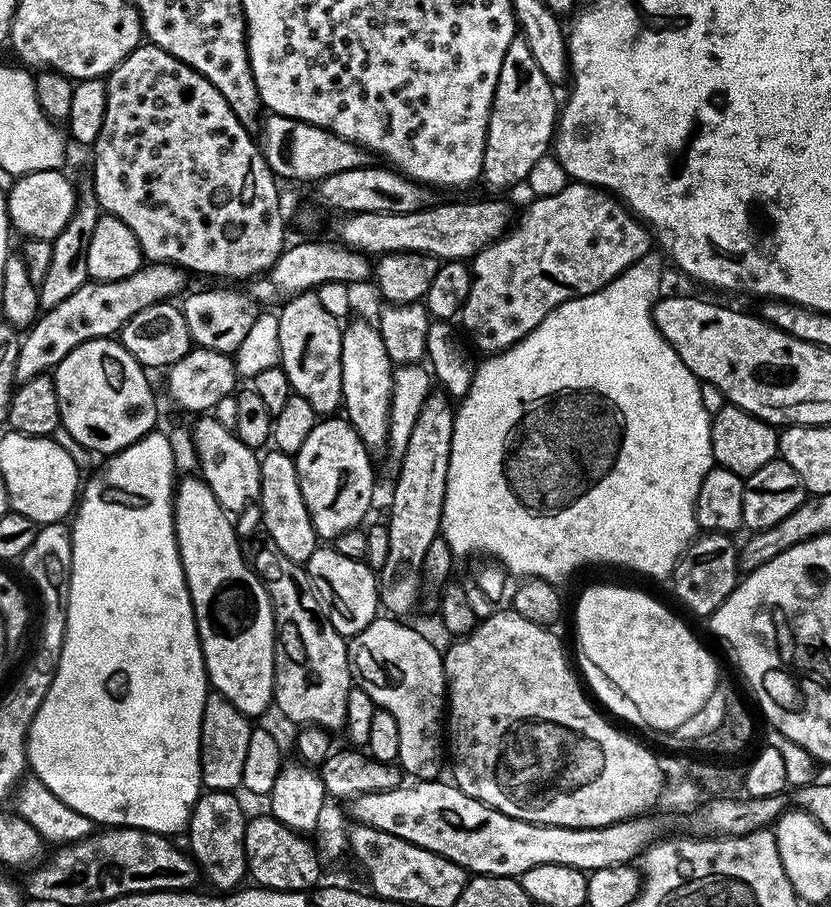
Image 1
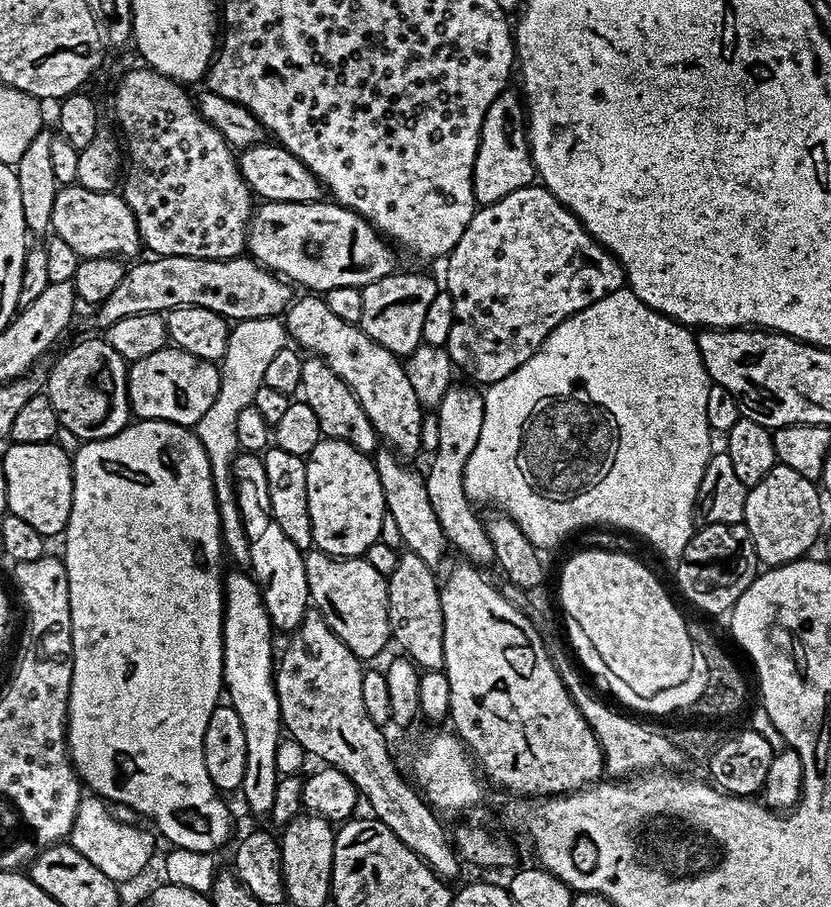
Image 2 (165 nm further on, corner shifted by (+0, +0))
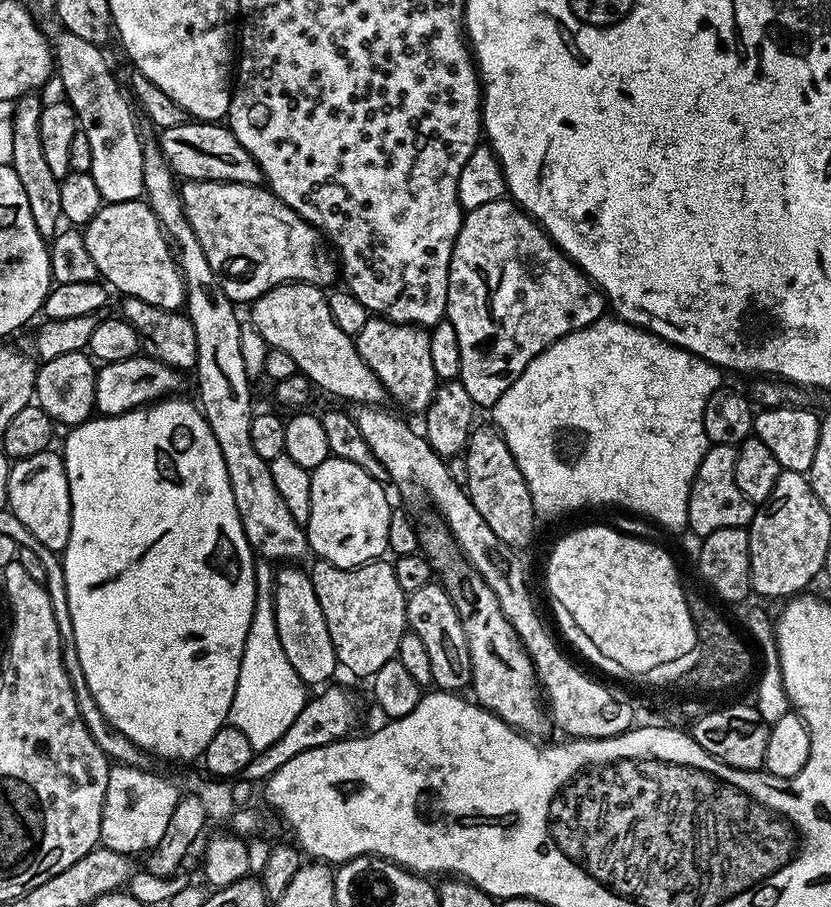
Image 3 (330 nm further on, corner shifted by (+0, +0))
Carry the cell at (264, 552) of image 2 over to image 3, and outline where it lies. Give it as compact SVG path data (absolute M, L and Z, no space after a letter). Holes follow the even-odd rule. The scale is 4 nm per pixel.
M286 564L275 573L273 608L276 630L284 653L299 678L307 686L322 686L329 683L334 672L337 672L339 660L326 627L322 606L314 592L311 575L305 569L302 571L298 568L297 565Z

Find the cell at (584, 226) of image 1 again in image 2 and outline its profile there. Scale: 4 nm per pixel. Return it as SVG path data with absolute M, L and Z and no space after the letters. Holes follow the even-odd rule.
M536 182L522 190L514 190L514 194L506 194L506 198L502 198L498 202L477 207L462 238L458 238L458 242L448 253L446 263L448 263L448 269L445 270L442 280L444 284L448 283L445 284L446 290L454 302L454 318L456 319L452 324L450 338L446 345L448 357L459 371L461 368L469 376L469 378L467 377L469 381L480 386L498 382L502 378L506 378L506 374L514 374L514 370L518 370L518 366L522 366L522 362L526 362L526 358L533 356L542 346L544 339L562 322L566 322L566 318L586 310L586 306L598 302L598 298L606 298L606 294L625 287L626 284L624 267L620 265L619 260L587 232L580 219L569 208L562 206L562 202L558 202L558 198L554 198L554 194L550 194L548 188Z

